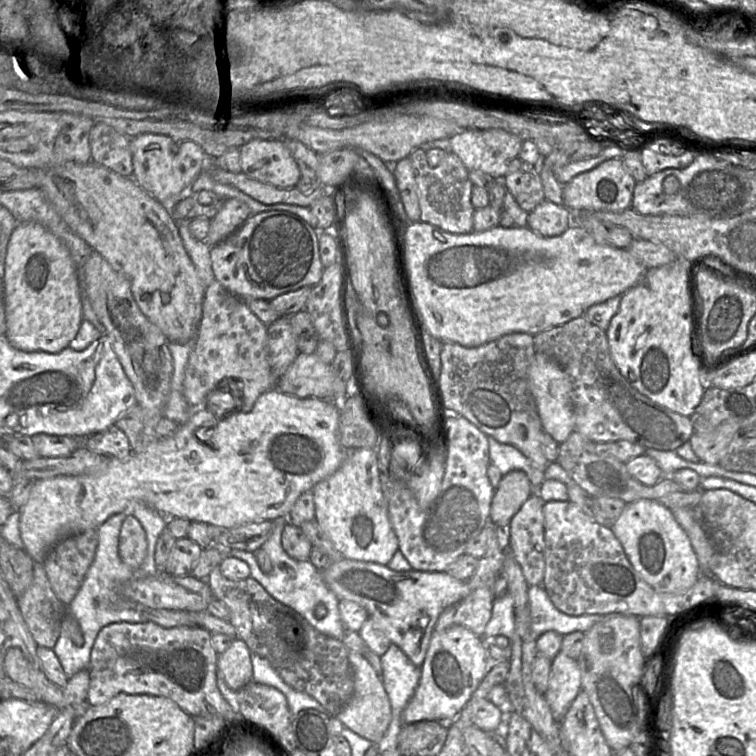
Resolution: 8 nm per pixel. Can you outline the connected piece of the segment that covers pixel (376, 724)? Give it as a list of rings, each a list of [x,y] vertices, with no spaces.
[[[349,651],[348,659],[353,673],[354,692],[345,707],[337,715],[330,716],[336,716],[346,728],[377,744],[383,738],[392,719],[388,695],[381,678],[364,656]]]

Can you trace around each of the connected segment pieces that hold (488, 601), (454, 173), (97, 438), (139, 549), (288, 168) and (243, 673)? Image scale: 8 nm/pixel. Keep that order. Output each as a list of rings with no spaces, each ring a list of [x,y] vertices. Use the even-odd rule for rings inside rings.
[[[489,521],[486,525],[486,529],[488,536],[487,551],[479,558],[477,569],[473,576],[468,580],[470,593],[464,599],[443,610],[434,627],[435,631],[442,632],[452,626],[460,625],[471,630],[475,635],[484,637],[485,627],[491,618],[493,602],[495,599],[493,592],[494,583],[501,574],[505,557],[505,552],[501,550],[498,545],[495,531],[496,526]]]
[[[417,148],[409,155],[413,166],[418,188],[420,221],[430,223],[453,234],[469,234],[473,230],[473,214],[475,208],[471,202],[473,183],[469,171],[461,159],[452,152],[435,168],[429,166],[426,151]]]
[[[115,425],[88,436],[85,446],[96,454],[109,455],[118,459],[126,459],[132,453],[127,436]]]
[[[128,515],[124,520],[119,537],[119,556],[132,569],[141,566],[147,555],[147,538],[140,522]]]
[[[283,139],[252,140],[240,148],[241,172],[277,188],[296,187],[300,169]]]
[[[234,639],[225,652],[218,654],[217,669],[232,690],[239,691],[249,684],[252,681],[253,666],[251,651],[246,643]]]

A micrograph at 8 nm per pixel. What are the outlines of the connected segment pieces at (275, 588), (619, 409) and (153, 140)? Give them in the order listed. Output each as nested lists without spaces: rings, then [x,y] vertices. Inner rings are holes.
[[[288,517],[277,518],[273,521],[273,530],[269,539],[260,548],[269,556],[273,570],[270,573],[261,571],[255,553],[242,550],[226,551],[226,555],[243,560],[250,568],[250,577],[258,581],[263,588],[277,601],[292,608],[309,622],[316,630],[329,637],[341,640],[346,628],[339,618],[339,598],[325,583],[321,571],[316,569],[308,560],[298,561],[291,558],[282,547],[281,537]],[[322,603],[327,608],[327,615],[322,619],[317,619],[314,610]]]
[[[584,316],[577,317],[569,322],[547,329],[534,336],[536,352],[545,353],[554,359],[572,378],[572,402],[575,414],[575,430],[587,439],[599,442],[614,442],[627,440],[645,447],[663,451],[675,451],[693,434],[693,426],[689,417],[663,407],[647,396],[640,393],[620,373],[610,352],[608,337],[604,330],[592,324]]]
[[[143,133],[130,138],[134,181],[164,205],[180,200],[188,187],[203,172],[206,154],[200,145],[191,141],[177,141],[170,136]]]

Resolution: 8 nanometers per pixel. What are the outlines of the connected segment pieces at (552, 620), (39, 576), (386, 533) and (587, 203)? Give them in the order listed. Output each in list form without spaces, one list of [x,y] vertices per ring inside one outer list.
[[[542,585],[530,586],[528,598],[534,638],[547,631],[555,631],[562,636],[577,631],[587,632],[604,618],[598,614],[571,616],[559,611]]]
[[[34,562],[33,581],[16,599],[37,645],[53,649],[62,633],[61,624],[68,607],[54,593],[43,564]]]
[[[376,449],[349,451],[338,470],[314,486],[313,500],[316,521],[343,558],[386,565],[398,550],[380,484]]]
[[[622,158],[607,160],[590,171],[575,176],[563,186],[564,206],[572,212],[621,212],[631,208],[636,181]]]

